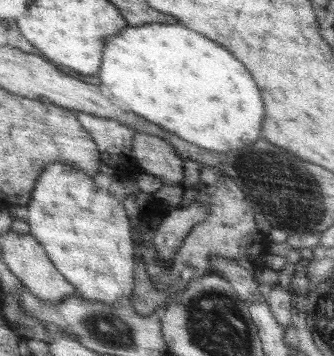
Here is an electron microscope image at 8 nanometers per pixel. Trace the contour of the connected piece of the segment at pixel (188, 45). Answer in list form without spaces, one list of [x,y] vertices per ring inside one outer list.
[[[158,23],[130,25],[130,30],[122,30],[122,34],[110,38],[110,46],[106,46],[106,66],[102,66],[102,74],[95,75],[100,78],[102,87],[126,110],[160,124],[192,145],[214,152],[228,152],[256,142],[260,134],[264,104],[248,70],[226,48],[194,30],[188,30],[186,26]]]

